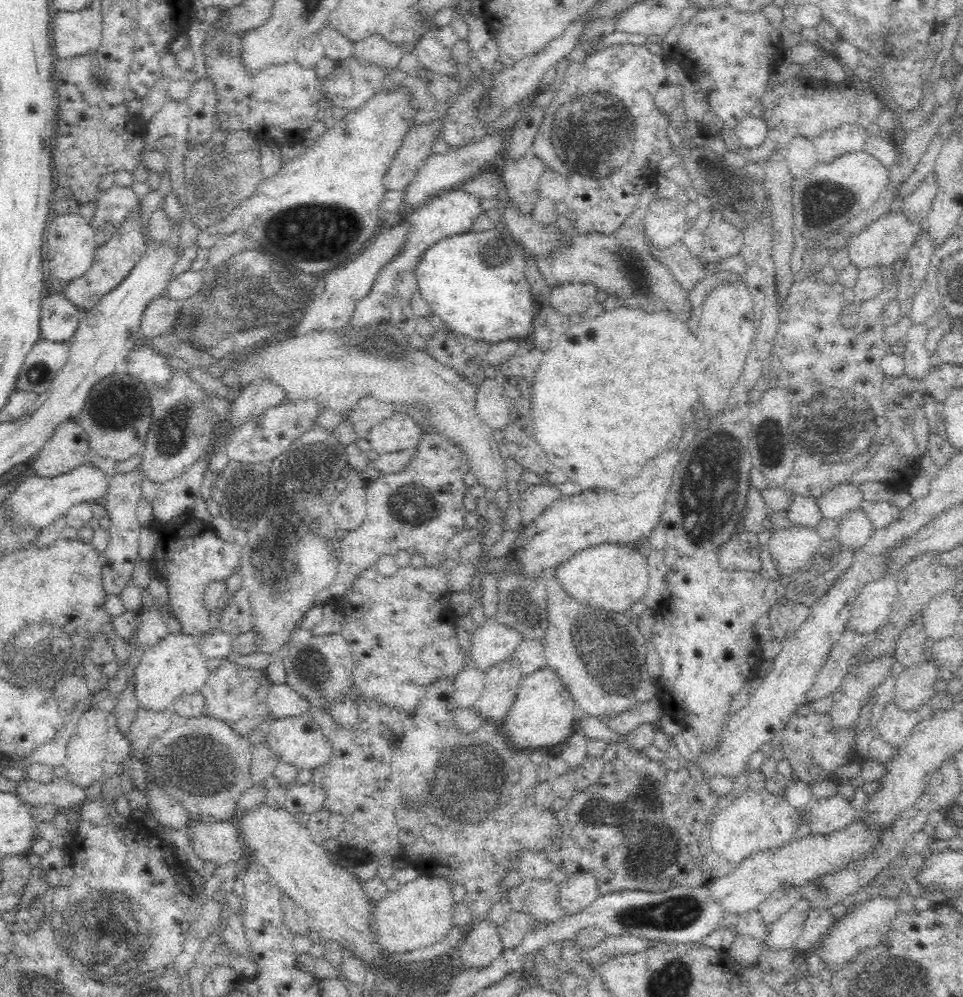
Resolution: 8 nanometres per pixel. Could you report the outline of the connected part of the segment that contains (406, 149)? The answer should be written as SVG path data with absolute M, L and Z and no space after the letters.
M442 119L432 120L409 129L396 150L388 170L384 172L382 183L387 192L398 192L408 187L414 180L418 168L424 166L431 154L431 146L436 136L442 136Z

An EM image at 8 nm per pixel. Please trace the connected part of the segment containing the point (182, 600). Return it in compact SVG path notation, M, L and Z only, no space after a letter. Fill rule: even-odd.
M191 511L180 514L172 522L153 522L150 526L158 535L158 544L152 555L155 574L168 589L167 610L179 623L184 634L200 637L210 627L210 611L204 606L204 593L208 584L226 581L240 566L240 549L234 542L219 538L213 528L193 517Z

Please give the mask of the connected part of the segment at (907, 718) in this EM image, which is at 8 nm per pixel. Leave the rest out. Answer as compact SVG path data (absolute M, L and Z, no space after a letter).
M890 702L884 709L884 714L878 722L878 732L884 741L897 748L904 744L906 737L914 732L922 720L917 710L905 711Z

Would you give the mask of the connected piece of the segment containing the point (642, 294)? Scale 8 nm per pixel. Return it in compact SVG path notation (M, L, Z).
M656 184L646 186L639 196L632 214L622 226L610 234L585 232L571 225L570 219L560 215L551 224L560 231L560 244L542 256L532 256L542 276L551 286L566 283L592 283L598 291L614 295L619 299L618 306L638 308L646 312L670 310L672 314L684 316L692 314L687 293L672 273L652 254L645 238L644 217L651 202L659 197Z

